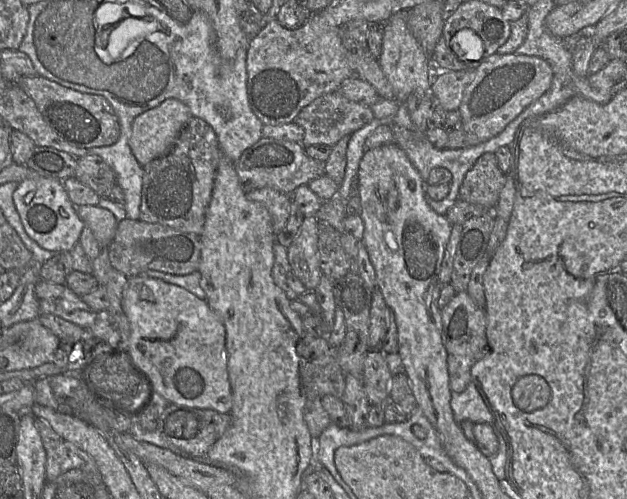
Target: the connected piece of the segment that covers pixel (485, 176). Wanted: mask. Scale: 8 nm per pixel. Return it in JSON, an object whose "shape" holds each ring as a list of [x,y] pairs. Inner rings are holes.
{"shape":[[[485,153],[466,173],[460,187],[459,199],[493,211],[506,183],[506,176],[498,167],[496,155]]]}

